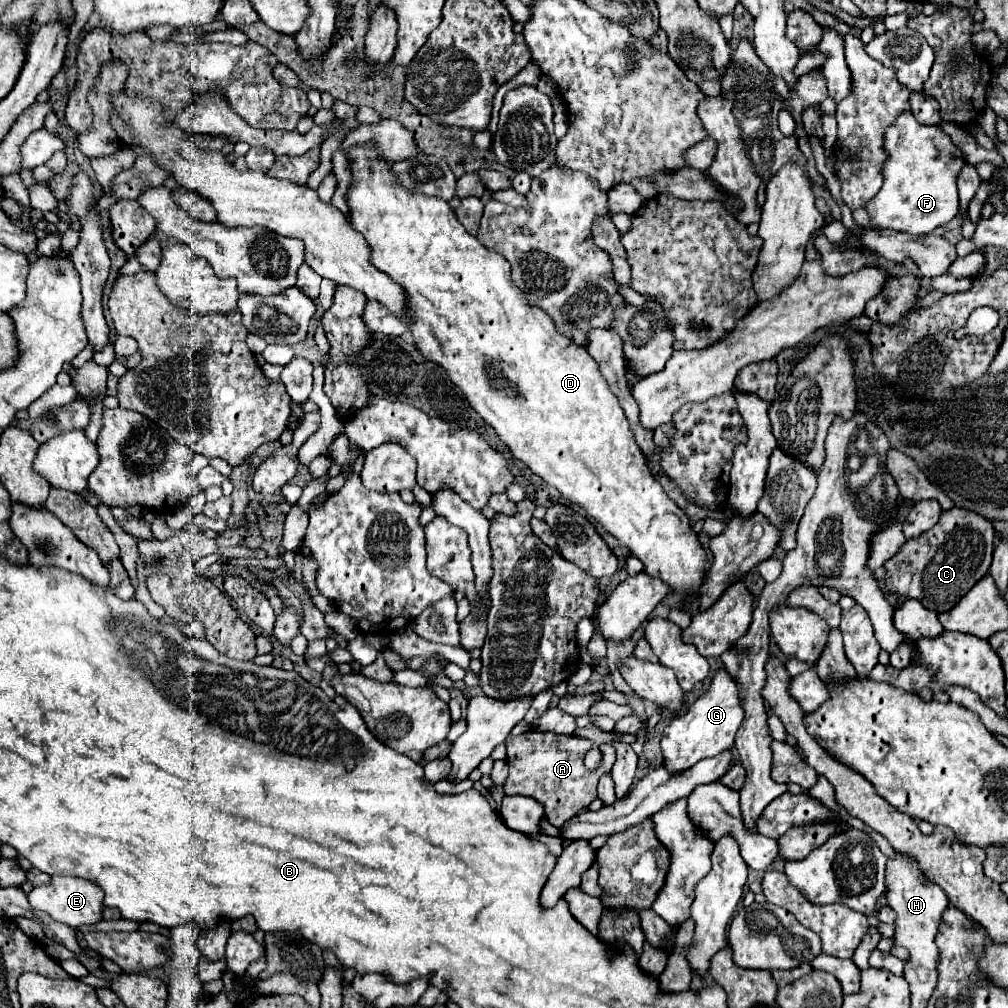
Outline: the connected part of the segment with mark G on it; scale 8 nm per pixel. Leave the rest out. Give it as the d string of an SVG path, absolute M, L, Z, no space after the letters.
M720 669L716 677L712 679L710 687L704 691L704 695L688 709L686 715L680 715L672 719L664 729L660 737L660 747L664 755L664 767L670 775L682 773L696 765L700 759L714 757L724 749L730 749L734 745L734 735L742 723L744 711L738 697L738 683L728 677L728 671Z

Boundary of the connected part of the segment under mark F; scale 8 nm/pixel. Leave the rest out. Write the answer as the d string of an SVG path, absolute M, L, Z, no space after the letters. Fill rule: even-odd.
M904 113L886 131L884 149L888 151L884 185L866 205L876 227L906 231L918 237L932 233L958 215L956 179L966 159L946 133L938 127L924 127L916 123L912 113Z

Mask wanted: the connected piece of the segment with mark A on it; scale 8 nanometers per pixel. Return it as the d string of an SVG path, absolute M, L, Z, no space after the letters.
M522 733L518 737L510 735L506 741L506 763L510 767L508 779L504 783L506 795L532 797L544 805L546 819L554 827L562 827L570 817L584 811L596 799L598 779L608 773L616 761L616 751L612 745L602 745L602 767L588 771L584 767L584 755L590 749L590 741L576 739L572 735L556 733Z

